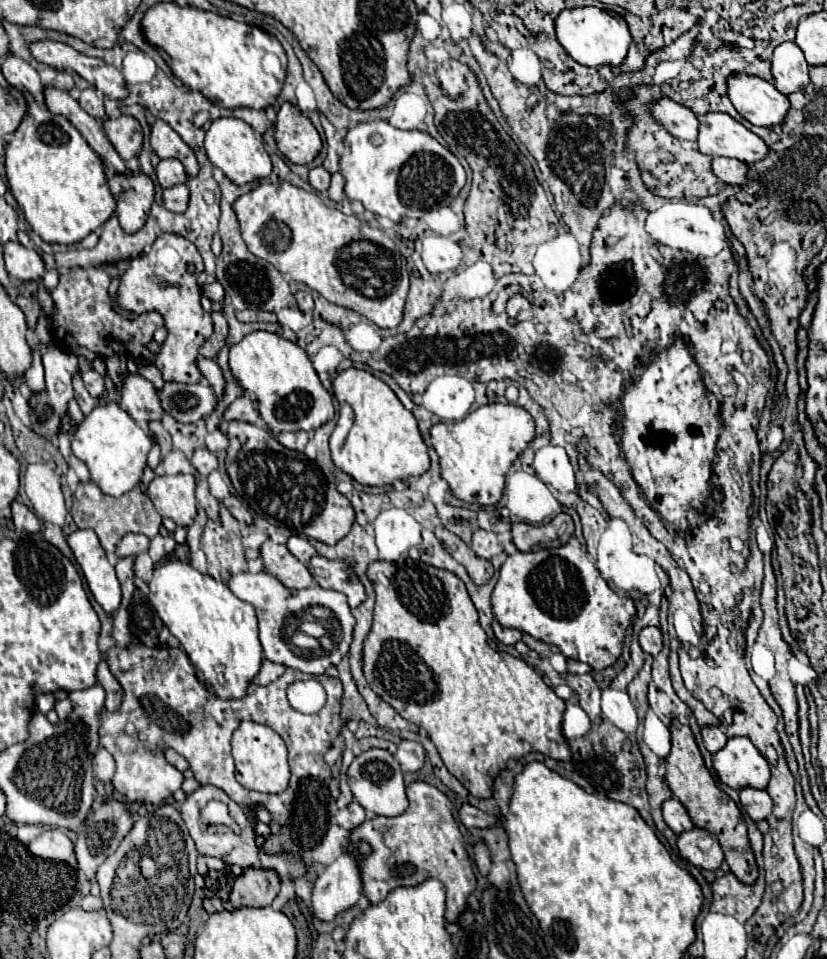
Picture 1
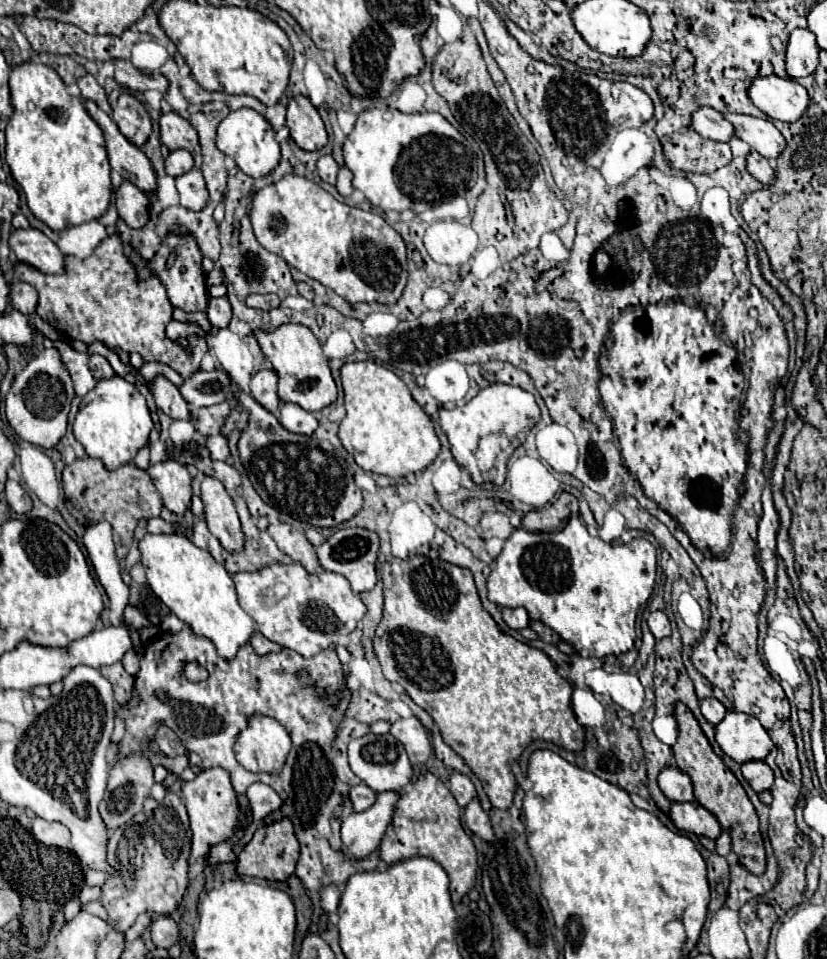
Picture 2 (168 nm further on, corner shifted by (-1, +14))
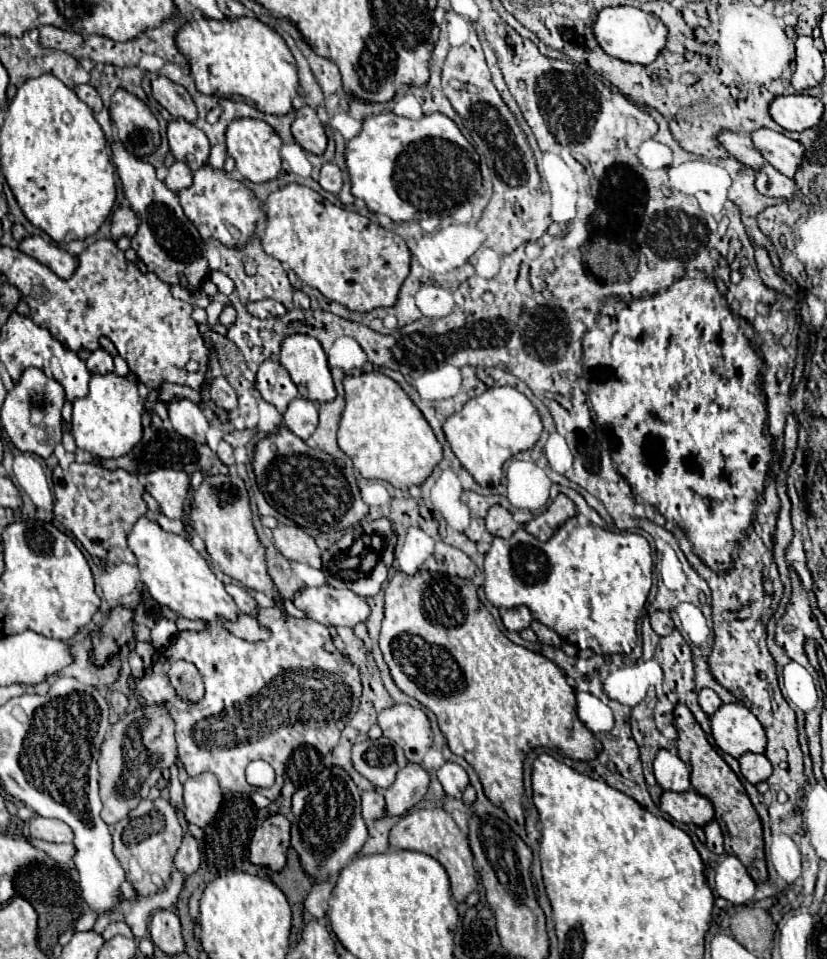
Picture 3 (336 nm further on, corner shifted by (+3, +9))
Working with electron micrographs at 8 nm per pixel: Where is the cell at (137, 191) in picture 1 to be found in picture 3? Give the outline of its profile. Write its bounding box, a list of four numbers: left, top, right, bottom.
[111,206,139,240]

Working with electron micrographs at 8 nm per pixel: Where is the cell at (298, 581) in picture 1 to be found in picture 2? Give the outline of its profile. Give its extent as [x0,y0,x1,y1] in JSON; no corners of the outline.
[267,523,319,573]

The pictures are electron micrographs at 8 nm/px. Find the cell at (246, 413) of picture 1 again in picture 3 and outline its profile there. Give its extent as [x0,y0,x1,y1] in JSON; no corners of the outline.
[257,360,299,412]

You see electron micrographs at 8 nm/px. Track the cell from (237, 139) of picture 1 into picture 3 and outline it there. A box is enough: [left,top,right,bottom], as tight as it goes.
[227,118,281,182]

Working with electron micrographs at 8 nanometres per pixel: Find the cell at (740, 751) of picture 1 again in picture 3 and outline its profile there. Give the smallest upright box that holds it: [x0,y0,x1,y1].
[711,702,767,758]

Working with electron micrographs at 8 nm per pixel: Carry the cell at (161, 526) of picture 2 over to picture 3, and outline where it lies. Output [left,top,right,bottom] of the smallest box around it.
[157,514,185,534]

